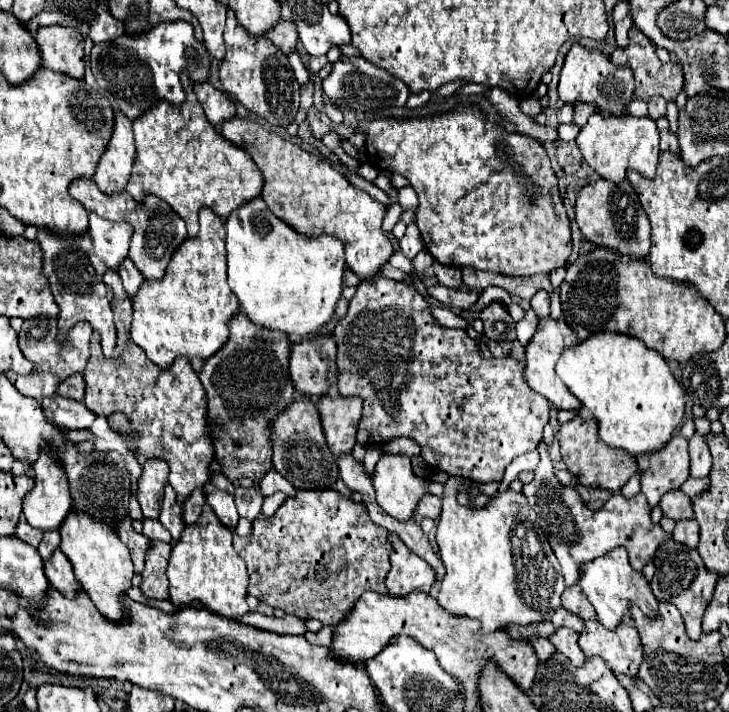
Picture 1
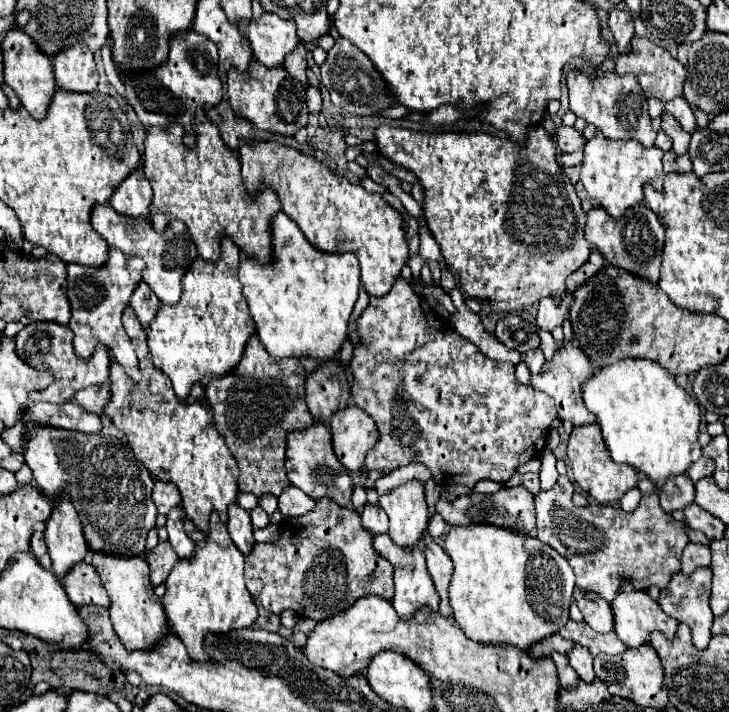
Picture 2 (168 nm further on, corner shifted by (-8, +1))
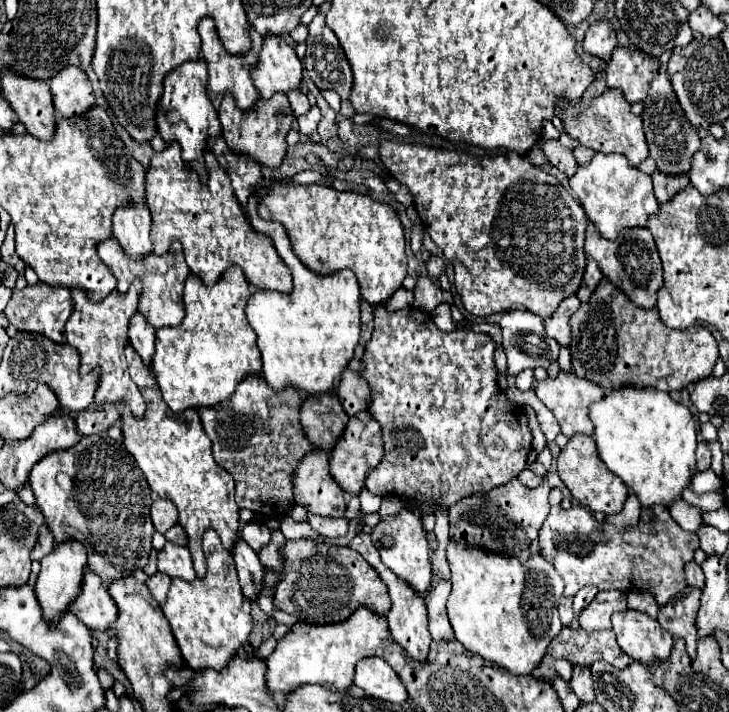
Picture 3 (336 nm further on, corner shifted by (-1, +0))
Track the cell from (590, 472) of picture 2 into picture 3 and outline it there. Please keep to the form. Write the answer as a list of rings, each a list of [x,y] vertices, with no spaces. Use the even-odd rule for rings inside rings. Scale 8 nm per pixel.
[[[574,435],[566,443],[566,447],[558,455],[558,475],[564,481],[564,485],[570,489],[572,497],[590,511],[602,511],[606,515],[622,511],[624,501],[628,497],[626,483],[618,475],[610,473],[610,469],[606,469],[606,465],[596,453],[596,445],[590,435]]]

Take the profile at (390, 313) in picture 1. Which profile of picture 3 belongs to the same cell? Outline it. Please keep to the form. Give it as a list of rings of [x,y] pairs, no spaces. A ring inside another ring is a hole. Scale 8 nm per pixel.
[[[384,303],[374,305],[374,333],[372,339],[366,345],[364,357],[362,357],[362,365],[364,369],[360,371],[360,375],[368,381],[370,385],[370,403],[368,403],[368,413],[382,425],[382,437],[384,437],[384,457],[380,461],[378,467],[374,467],[368,475],[366,475],[366,489],[370,493],[376,495],[404,495],[408,497],[408,501],[422,501],[422,499],[432,499],[444,507],[454,505],[456,501],[460,501],[462,497],[468,497],[472,493],[478,491],[490,491],[494,487],[506,485],[508,481],[512,481],[524,467],[526,467],[526,459],[532,451],[532,433],[528,427],[528,415],[522,407],[518,407],[516,403],[512,403],[508,399],[508,395],[504,391],[500,391],[496,377],[498,377],[498,369],[494,363],[494,353],[496,353],[496,343],[490,339],[490,335],[478,335],[472,331],[462,331],[462,329],[454,329],[452,333],[444,333],[440,331],[434,321],[430,321],[430,313],[416,309],[416,319],[412,309],[400,309],[400,311],[388,311]]]

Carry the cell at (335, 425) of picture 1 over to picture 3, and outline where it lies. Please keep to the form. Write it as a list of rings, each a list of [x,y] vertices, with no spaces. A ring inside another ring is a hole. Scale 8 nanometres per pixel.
[[[360,411],[354,417],[350,417],[350,421],[346,425],[346,431],[334,443],[334,447],[330,449],[330,473],[344,491],[348,491],[352,495],[358,495],[360,489],[364,487],[366,473],[370,469],[374,469],[374,465],[380,463],[382,453],[384,453],[382,431],[380,431],[378,421],[374,421],[368,411]]]

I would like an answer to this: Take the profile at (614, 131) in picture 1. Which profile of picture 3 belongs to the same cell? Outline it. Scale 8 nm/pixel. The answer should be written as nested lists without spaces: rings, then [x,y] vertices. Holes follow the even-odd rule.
[[[594,153],[592,161],[580,165],[570,177],[570,187],[578,195],[586,215],[606,239],[618,237],[624,227],[646,227],[648,215],[660,209],[652,191],[652,177],[632,167],[628,159],[618,153]]]

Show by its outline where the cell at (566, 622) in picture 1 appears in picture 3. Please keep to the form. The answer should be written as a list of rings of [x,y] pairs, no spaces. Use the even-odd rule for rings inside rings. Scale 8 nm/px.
[[[564,627],[550,643],[552,657],[564,657],[572,665],[590,667],[596,659],[604,659],[616,669],[624,669],[632,659],[620,649],[612,631],[586,633],[582,629]]]

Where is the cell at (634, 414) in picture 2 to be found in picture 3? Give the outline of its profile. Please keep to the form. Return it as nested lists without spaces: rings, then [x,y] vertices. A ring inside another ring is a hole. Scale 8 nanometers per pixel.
[[[622,385],[620,389],[612,389],[600,401],[590,403],[590,419],[594,423],[594,441],[598,445],[598,455],[604,465],[626,481],[628,489],[638,495],[642,507],[648,505],[668,505],[672,499],[678,499],[684,487],[690,483],[692,473],[696,471],[696,423],[690,409],[678,401],[674,401],[668,393],[642,387],[634,389],[634,385]]]

